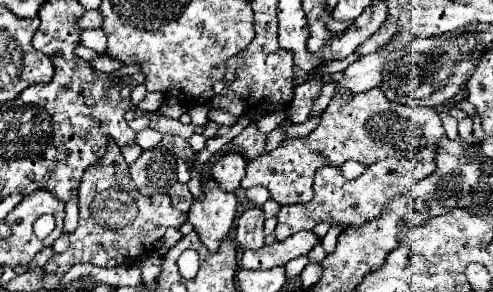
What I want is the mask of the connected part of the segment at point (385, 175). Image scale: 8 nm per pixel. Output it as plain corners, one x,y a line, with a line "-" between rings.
388,158
382,162
376,162
364,170
362,176
356,180
346,180
340,172
340,168
320,168
314,176
314,198
306,204
290,204
282,206
278,214
278,226
276,226
276,240
286,240
288,236
300,232
300,230
312,230
314,224
326,220
330,224
344,224
344,226
360,226
374,216
378,216
388,200
392,200
398,194
408,192
414,184
424,180
436,170
436,162
416,162
416,160
396,160

